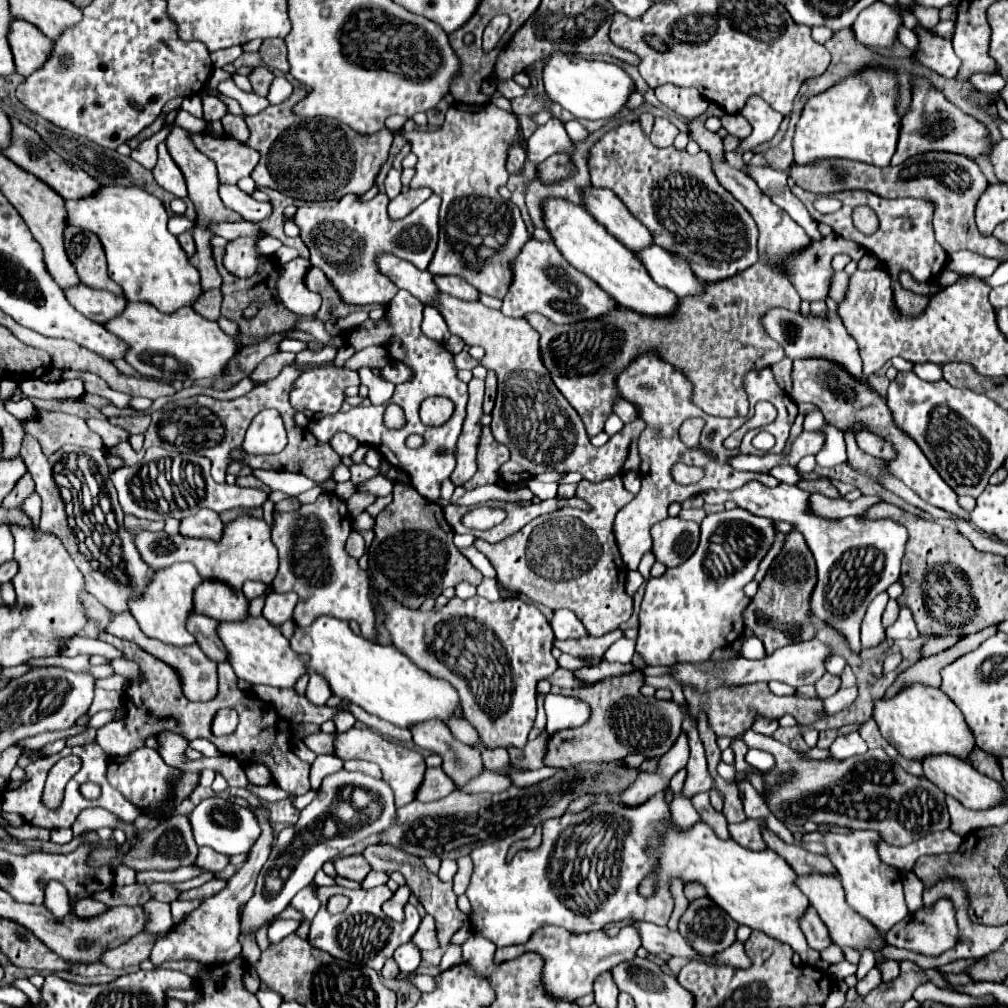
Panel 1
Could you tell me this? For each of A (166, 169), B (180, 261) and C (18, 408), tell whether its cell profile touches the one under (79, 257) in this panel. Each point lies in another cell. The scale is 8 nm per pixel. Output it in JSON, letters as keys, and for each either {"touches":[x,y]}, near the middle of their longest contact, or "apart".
{"A":"apart","B":{"touches":[103,251]},"C":"apart"}

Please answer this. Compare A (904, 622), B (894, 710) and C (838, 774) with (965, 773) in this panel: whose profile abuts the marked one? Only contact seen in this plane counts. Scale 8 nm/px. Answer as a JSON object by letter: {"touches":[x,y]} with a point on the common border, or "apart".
{"A":"apart","B":{"touches":[948,754]},"C":{"touches":[935,785]}}

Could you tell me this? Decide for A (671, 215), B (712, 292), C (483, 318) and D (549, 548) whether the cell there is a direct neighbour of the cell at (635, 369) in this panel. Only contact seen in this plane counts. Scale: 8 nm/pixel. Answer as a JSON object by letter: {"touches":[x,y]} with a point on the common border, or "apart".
{"A":"apart","B":{"touches":[683,373]},"C":{"touches":[637,442]},"D":{"touches":[614,535]}}

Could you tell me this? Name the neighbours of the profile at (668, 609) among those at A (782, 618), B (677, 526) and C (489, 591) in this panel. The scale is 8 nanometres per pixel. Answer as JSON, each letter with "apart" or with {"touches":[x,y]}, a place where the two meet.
{"A":{"touches":[743,614]},"B":{"touches":[693,552]},"C":"apart"}

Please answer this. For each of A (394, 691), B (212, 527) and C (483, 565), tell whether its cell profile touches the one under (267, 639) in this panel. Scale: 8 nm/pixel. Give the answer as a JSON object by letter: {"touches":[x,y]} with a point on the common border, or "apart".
{"A":{"touches":[300,654]},"B":"apart","C":"apart"}

